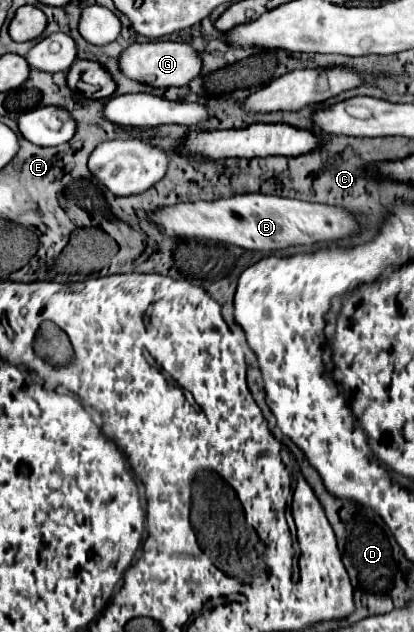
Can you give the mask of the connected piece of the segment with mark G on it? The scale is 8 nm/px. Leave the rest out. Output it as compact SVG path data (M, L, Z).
M155 41L155 43L133 43L119 57L121 73L137 83L145 83L151 87L167 89L167 87L183 87L201 71L199 55L185 43L173 41Z

